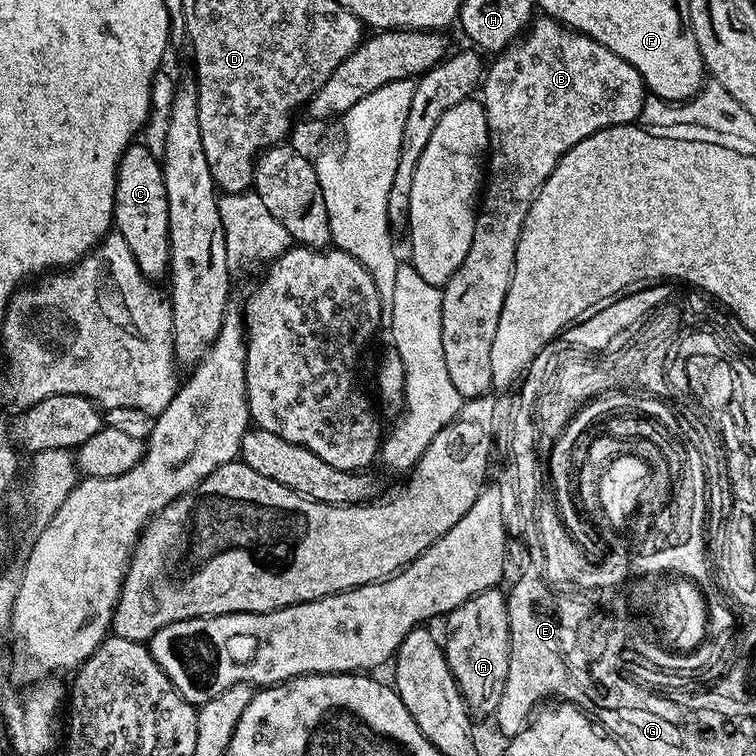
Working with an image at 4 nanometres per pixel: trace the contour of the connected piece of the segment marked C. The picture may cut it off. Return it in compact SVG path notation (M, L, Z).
M134 142L122 154L116 175L115 231L126 238L142 274L153 282L167 277L170 256L170 210L166 202L166 182L161 161L143 143Z

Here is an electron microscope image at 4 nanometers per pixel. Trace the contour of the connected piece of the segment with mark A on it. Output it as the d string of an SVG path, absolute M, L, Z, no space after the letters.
M499 587L488 588L470 597L448 613L448 637L443 637L444 657L464 695L464 703L473 717L491 717L500 705L502 686L510 670L510 618L508 598Z

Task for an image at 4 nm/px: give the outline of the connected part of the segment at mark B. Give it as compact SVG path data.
M541 15L533 19L524 35L493 60L496 61L487 65L482 81L490 155L486 160L486 183L478 204L474 238L470 242L470 250L466 250L466 258L462 258L462 266L454 270L442 288L443 357L447 373L464 400L486 396L493 391L490 349L498 330L498 314L502 314L502 302L506 302L506 290L510 290L516 247L526 214L530 214L530 206L542 190L546 178L550 178L562 154L566 154L570 146L582 142L582 138L590 138L590 134L609 128L611 124L639 121L646 99L644 80L638 70L626 62L626 58L618 58L618 54L602 46L602 42L594 42L594 38L559 24L551 16Z

